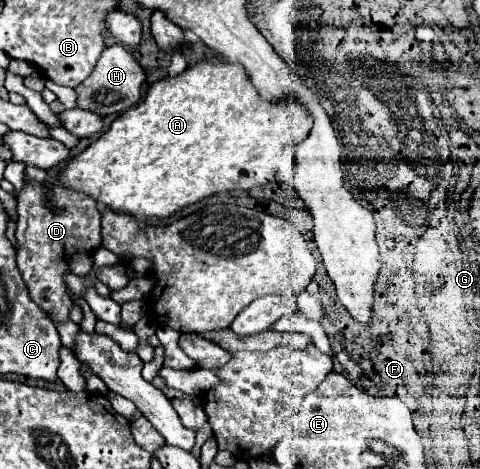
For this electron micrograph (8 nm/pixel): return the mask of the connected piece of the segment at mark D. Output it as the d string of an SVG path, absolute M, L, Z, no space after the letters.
M23 178L25 186L17 194L17 266L29 288L31 300L37 302L53 322L69 322L73 300L67 294L63 274L69 272L69 260L75 252L95 252L101 248L101 214L91 196L65 186L47 188L45 182Z

